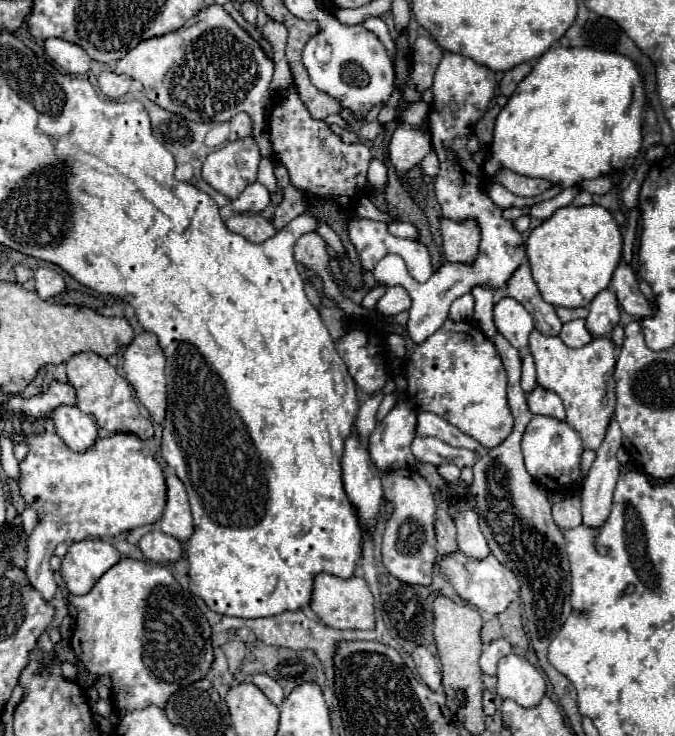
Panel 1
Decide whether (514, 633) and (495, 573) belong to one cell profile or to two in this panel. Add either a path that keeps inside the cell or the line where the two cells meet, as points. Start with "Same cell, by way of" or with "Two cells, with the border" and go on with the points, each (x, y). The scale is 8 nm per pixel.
Two cells, with the border (490, 617), (505, 612), (506, 608), (508, 608), (508, 606), (512, 602), (520, 600)

